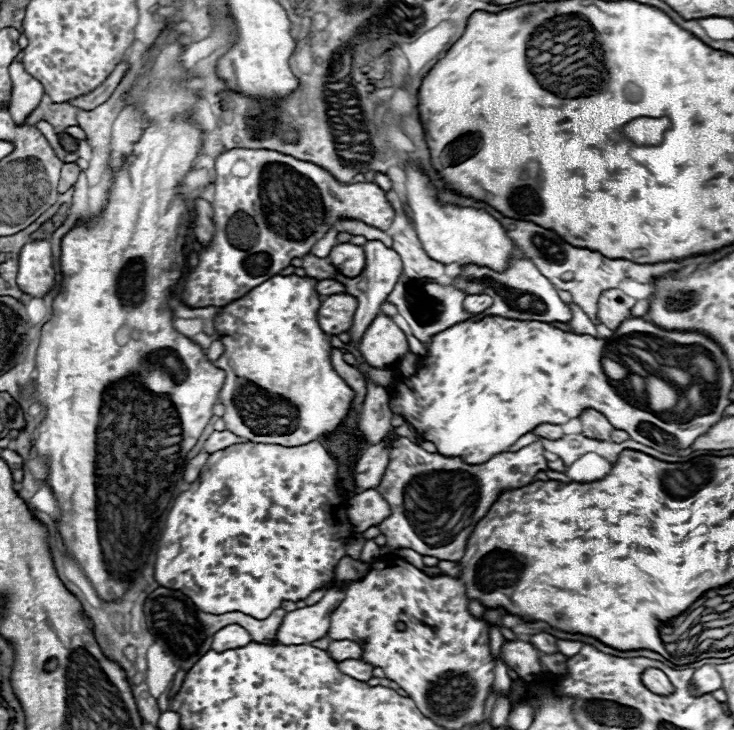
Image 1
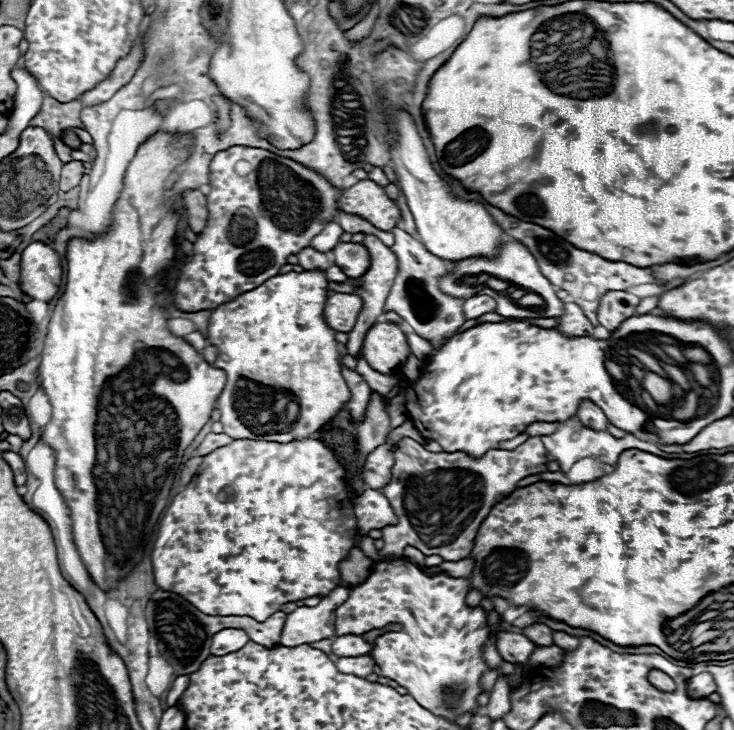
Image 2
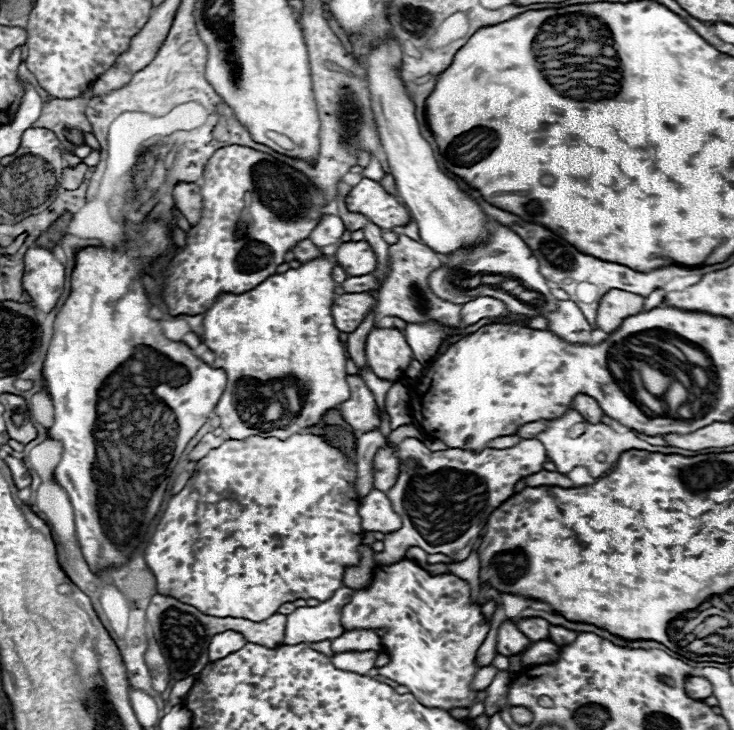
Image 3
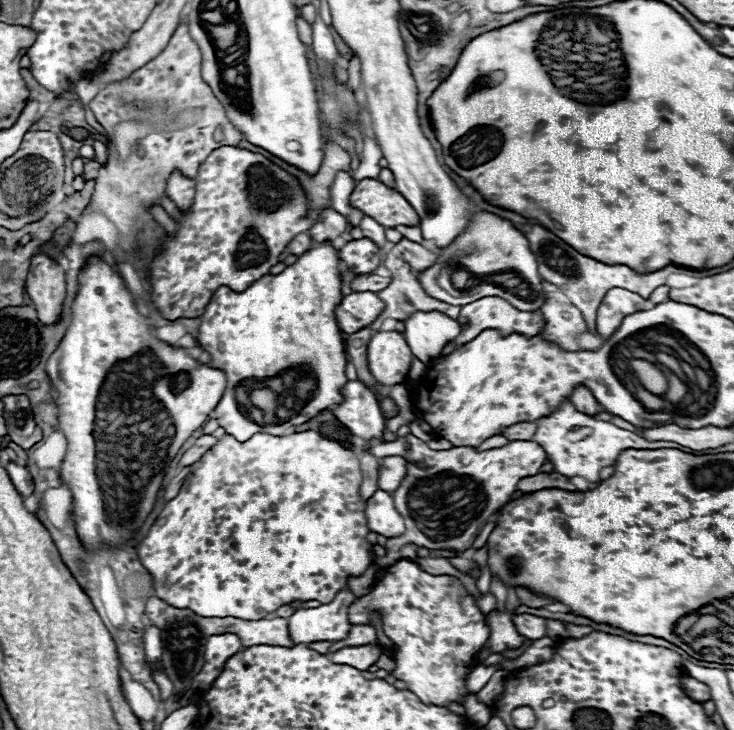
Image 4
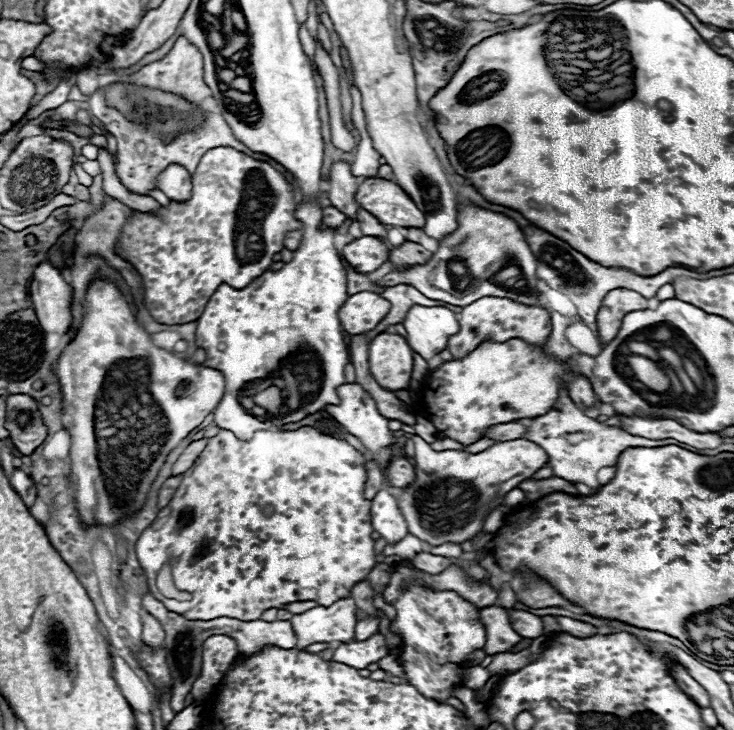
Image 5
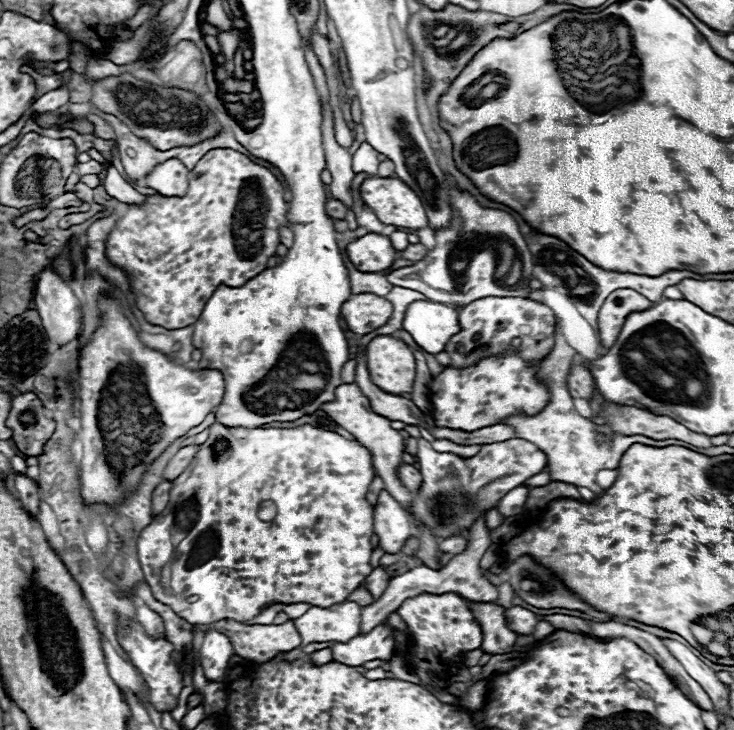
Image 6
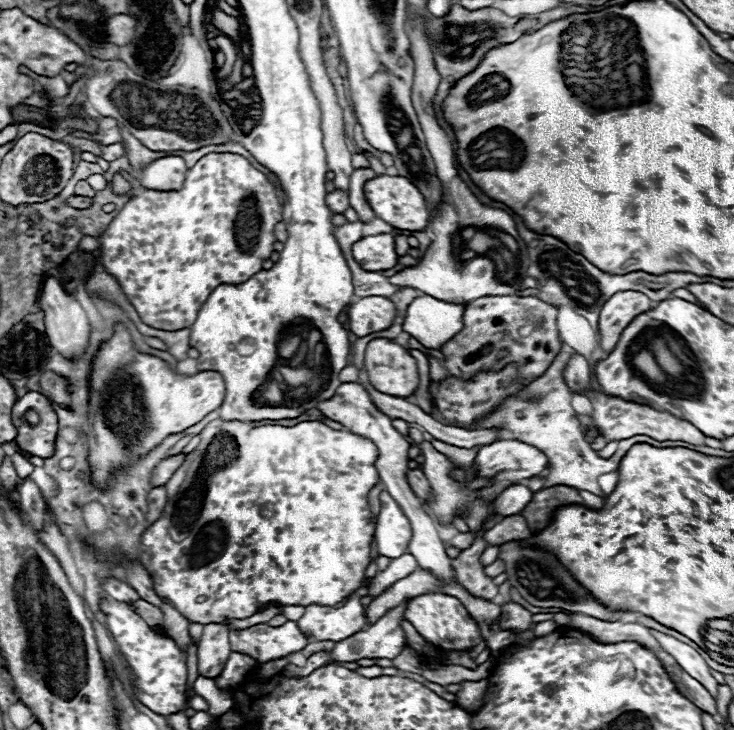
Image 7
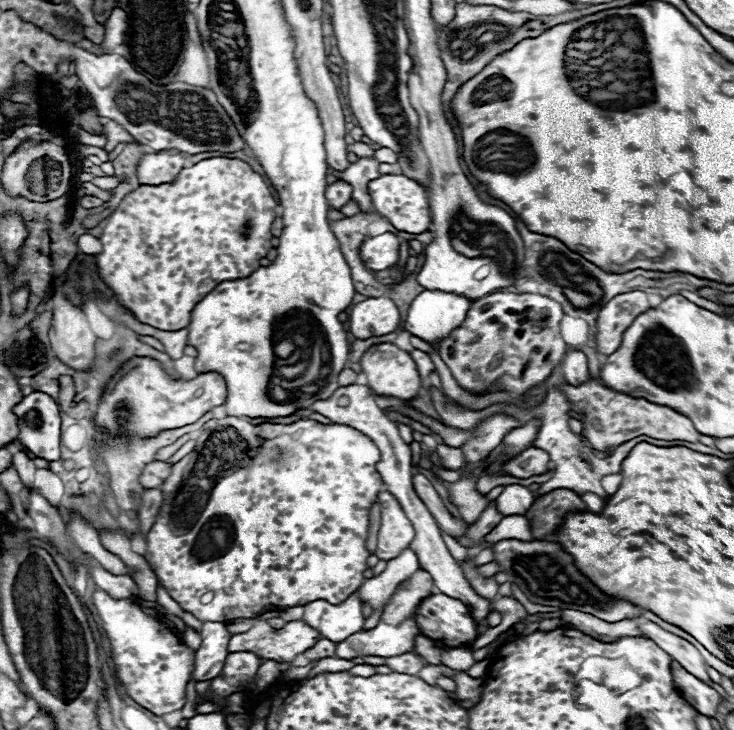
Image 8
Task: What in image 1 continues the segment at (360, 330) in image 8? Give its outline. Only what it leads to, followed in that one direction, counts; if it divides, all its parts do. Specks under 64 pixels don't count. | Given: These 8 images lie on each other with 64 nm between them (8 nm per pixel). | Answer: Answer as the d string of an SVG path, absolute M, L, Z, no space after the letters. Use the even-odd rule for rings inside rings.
M332 294L322 300L318 310L318 322L326 334L340 334L352 328L358 300L350 294Z

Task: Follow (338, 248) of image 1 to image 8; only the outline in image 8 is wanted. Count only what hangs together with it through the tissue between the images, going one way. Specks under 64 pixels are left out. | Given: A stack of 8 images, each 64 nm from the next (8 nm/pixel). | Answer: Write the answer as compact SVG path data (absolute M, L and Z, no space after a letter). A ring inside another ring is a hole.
M390 232L380 234L376 238L368 238L360 246L360 256L364 264L374 272L380 272L398 264L398 252L400 252L400 240Z

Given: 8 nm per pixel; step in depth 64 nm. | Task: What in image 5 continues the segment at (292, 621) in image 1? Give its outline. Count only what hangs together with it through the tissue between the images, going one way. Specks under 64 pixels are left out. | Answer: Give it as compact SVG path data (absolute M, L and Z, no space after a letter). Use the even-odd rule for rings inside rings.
M342 598L332 606L316 606L302 614L294 614L290 624L298 636L296 648L306 648L314 642L344 642L354 638L356 604L352 598Z

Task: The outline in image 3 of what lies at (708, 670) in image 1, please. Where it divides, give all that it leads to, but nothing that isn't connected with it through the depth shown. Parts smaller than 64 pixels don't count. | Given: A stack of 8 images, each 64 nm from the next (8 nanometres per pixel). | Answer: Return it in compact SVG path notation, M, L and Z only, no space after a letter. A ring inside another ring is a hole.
M690 676L686 680L686 692L688 696L692 696L694 700L704 700L712 694L712 684L706 680L706 678L696 678L696 676Z

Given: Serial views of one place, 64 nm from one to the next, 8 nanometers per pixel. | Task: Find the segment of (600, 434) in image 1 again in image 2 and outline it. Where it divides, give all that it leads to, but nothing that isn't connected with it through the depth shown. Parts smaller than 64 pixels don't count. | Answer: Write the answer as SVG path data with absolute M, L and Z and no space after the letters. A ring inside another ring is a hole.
M584 400L580 404L576 416L580 418L580 422L584 426L590 426L590 428L596 428L596 430L604 430L606 424L608 424L608 418L604 416L604 412L594 402L590 402L590 400Z

